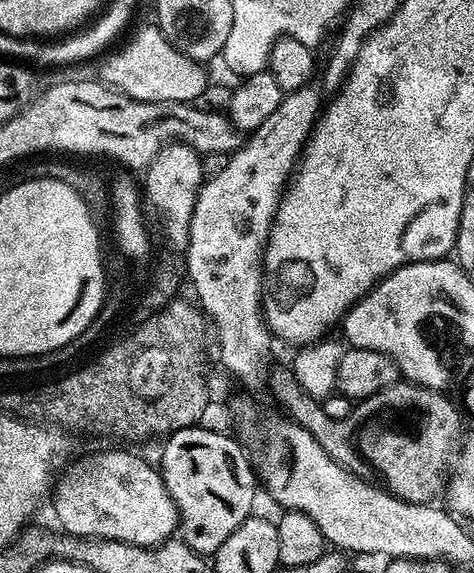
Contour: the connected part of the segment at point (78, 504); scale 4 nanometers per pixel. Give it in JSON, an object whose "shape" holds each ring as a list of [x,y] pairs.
{"shape":[[[100,452],[97,456],[88,456],[85,460],[78,461],[77,464],[75,464],[75,462],[69,463],[67,467],[63,469],[62,475],[64,476],[61,480],[59,477],[58,483],[54,488],[54,500],[56,496],[56,516],[60,519],[61,524],[59,527],[63,529],[67,535],[82,536],[94,540],[121,540],[127,544],[142,546],[143,548],[154,548],[157,544],[163,544],[164,541],[173,539],[180,522],[180,515],[174,506],[174,502],[170,498],[170,494],[166,490],[164,480],[160,477],[159,471],[157,471],[153,465],[151,468],[142,457],[135,456],[132,452]]]}

